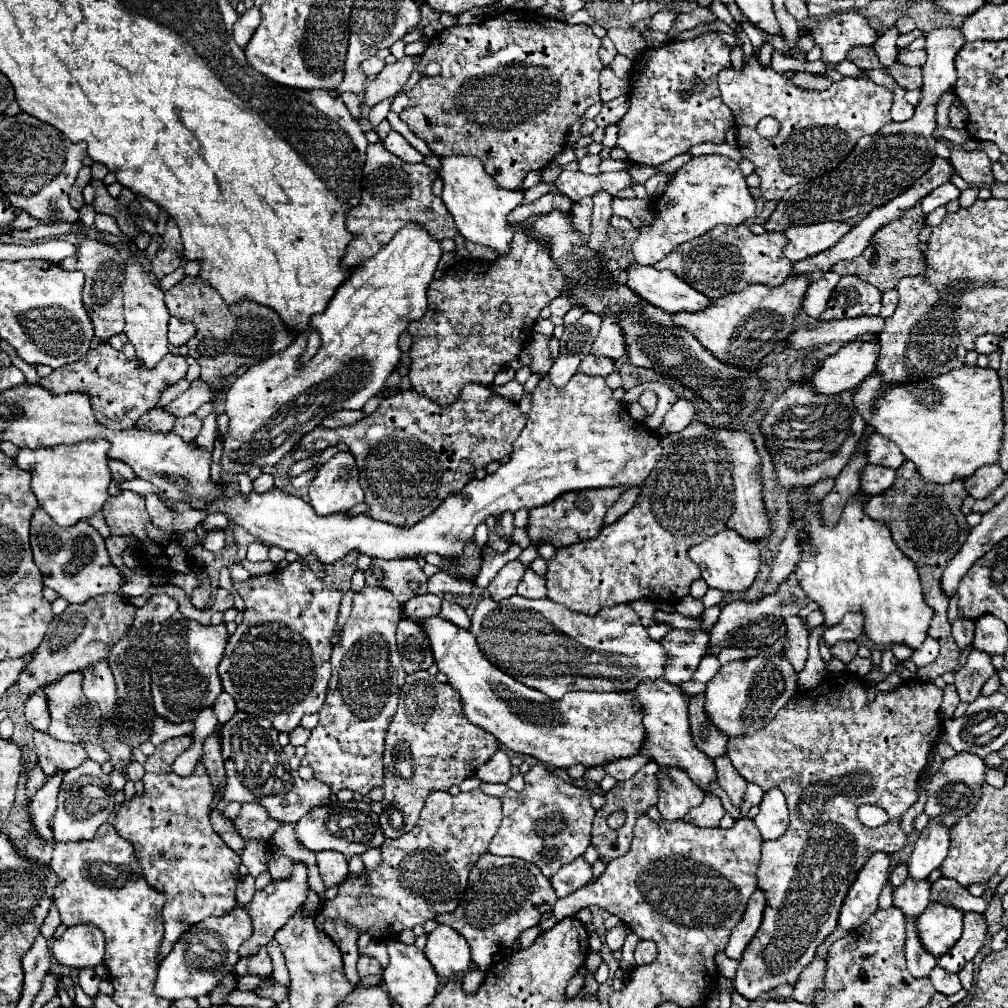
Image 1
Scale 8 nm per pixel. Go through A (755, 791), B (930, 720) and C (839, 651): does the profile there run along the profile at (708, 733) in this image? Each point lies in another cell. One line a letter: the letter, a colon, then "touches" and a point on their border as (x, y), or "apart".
A: apart
B: touches (726, 746)
C: apart

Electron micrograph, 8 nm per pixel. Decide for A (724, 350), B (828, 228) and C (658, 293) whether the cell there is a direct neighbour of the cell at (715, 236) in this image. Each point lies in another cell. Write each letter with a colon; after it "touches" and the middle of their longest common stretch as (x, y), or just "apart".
A: touches (751, 285)
B: touches (784, 248)
C: touches (683, 281)

